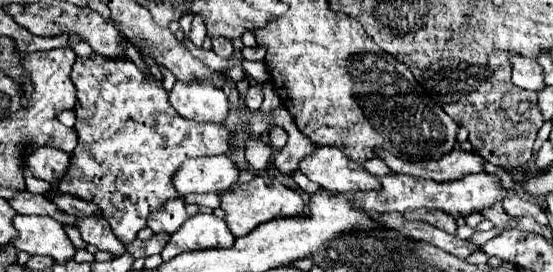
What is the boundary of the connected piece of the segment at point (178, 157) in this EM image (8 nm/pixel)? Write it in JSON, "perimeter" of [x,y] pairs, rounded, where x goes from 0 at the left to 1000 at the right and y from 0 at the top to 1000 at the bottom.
{"perimeter":[[[166,202],[159,217],[141,210],[130,254],[130,298],[141,327],[141,371],[134,393],[141,533],[130,555],[134,577],[119,643],[105,673],[105,695],[112,710],[134,710],[152,739],[174,746],[184,798],[199,820],[213,886],[224,901],[242,886],[246,857],[264,835],[264,805],[275,776],[297,768],[297,746],[307,732],[329,724],[315,695],[311,651],[336,585],[362,570],[405,570],[420,548],[423,504],[409,460],[354,452],[325,430],[300,371],[293,298],[286,298],[278,276],[260,276],[235,217],[195,224],[181,202]]]}

